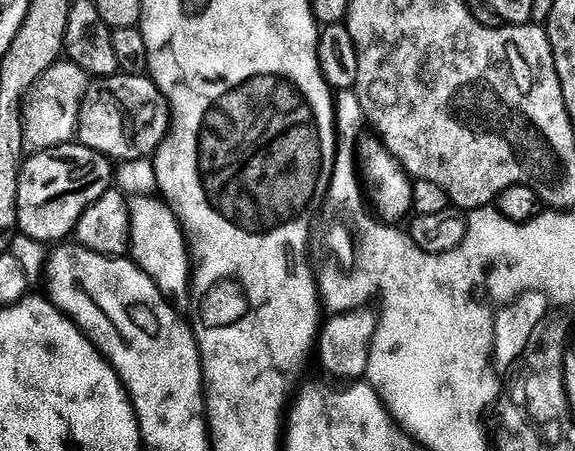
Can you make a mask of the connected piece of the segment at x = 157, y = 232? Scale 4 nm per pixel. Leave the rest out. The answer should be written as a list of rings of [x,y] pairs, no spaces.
[[[153,195],[138,196],[131,201],[132,209],[132,247],[130,249],[131,259],[150,277],[158,286],[158,290],[168,303],[177,312],[184,314],[190,308],[190,264],[188,268],[188,256],[190,260],[190,244],[186,239],[186,233],[180,226],[180,219],[172,213],[172,207],[165,204],[163,199],[155,198]]]

